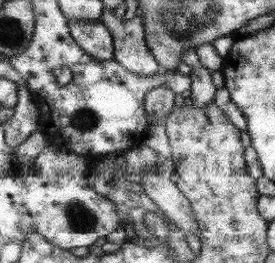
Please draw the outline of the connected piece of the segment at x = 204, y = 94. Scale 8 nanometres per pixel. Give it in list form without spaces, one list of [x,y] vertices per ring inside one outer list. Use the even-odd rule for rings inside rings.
[[[189,50],[184,55],[183,62],[191,66],[189,77],[192,78],[191,95],[192,104],[196,107],[207,106],[214,103],[219,90],[214,82],[213,71],[201,63],[199,54],[195,50]]]

